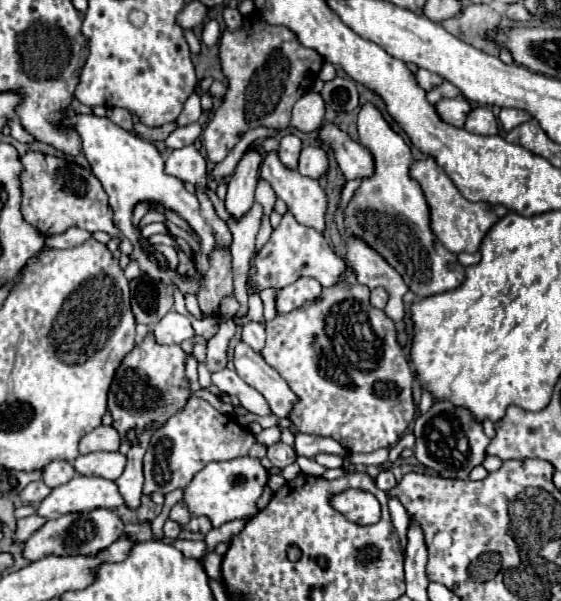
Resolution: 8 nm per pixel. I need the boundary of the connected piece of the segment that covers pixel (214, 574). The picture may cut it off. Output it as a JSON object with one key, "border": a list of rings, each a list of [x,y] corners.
{"border":[[[209,554],[205,556],[205,570],[211,578],[215,578],[217,582],[221,582],[221,556],[219,554]]]}

